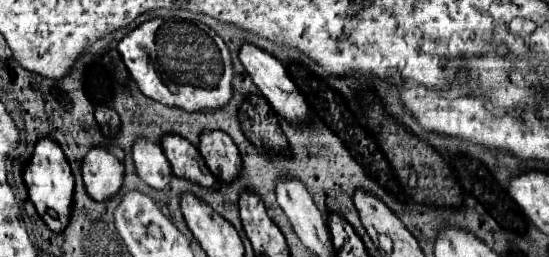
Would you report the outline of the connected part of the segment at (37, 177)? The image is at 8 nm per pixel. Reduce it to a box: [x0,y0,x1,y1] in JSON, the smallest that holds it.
[22,136,74,232]

